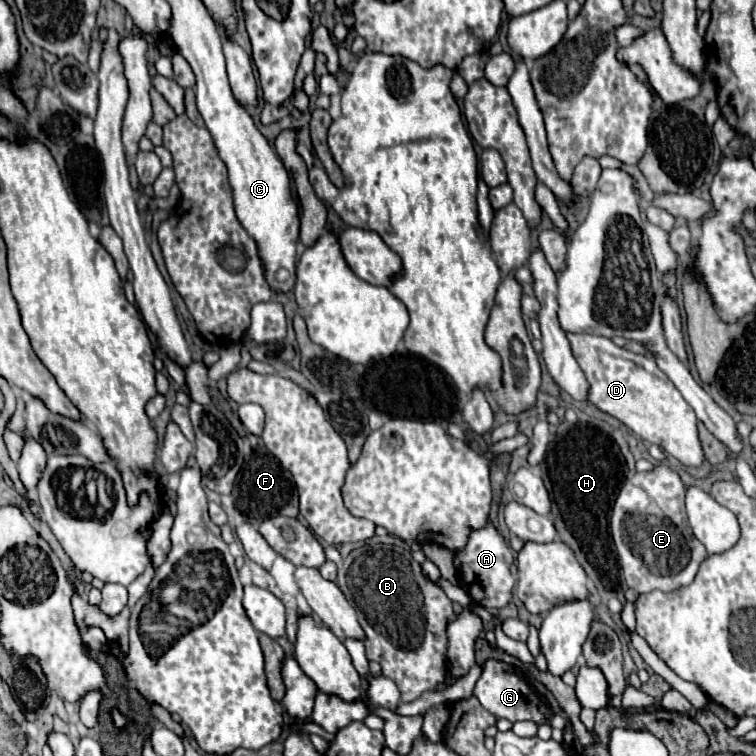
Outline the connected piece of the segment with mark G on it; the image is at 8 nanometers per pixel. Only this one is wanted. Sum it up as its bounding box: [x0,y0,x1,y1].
[474,660,552,724]

